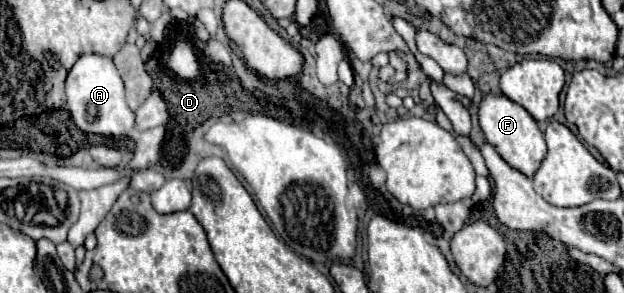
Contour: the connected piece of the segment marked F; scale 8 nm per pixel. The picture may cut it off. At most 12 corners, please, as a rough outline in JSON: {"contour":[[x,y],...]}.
{"contour":[[488,92],[478,124],[488,144],[532,176],[546,156],[536,120]]}

